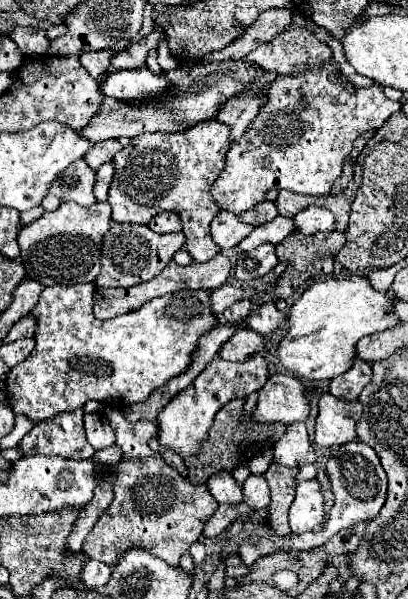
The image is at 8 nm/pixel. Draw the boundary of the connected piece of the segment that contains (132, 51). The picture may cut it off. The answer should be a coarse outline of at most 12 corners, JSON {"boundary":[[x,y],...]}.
{"boundary":[[155,24],[153,32],[115,52],[103,80],[115,70],[143,68],[151,50],[165,40],[165,28]]}

